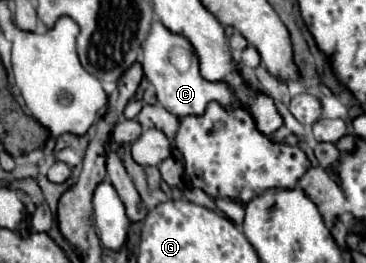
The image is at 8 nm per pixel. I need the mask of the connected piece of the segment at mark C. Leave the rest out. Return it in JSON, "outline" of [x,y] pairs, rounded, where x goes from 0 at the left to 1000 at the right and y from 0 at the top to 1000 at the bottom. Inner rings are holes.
{"outline":[[[437,80],[415,87],[410,133],[393,163],[393,202],[388,202],[388,262],[393,262],[393,293],[421,323],[426,338],[426,369],[432,384],[481,445],[508,445],[508,437],[552,437],[563,399],[574,384],[601,384],[617,414],[634,407],[634,338],[628,323],[617,323],[617,308],[563,308],[546,285],[546,240],[538,217],[522,217],[522,247],[511,270],[492,278],[486,262],[459,232],[459,194],[470,179],[497,179],[497,186],[525,186],[519,156],[508,156],[508,141],[470,125],[464,110],[454,110]]]}

